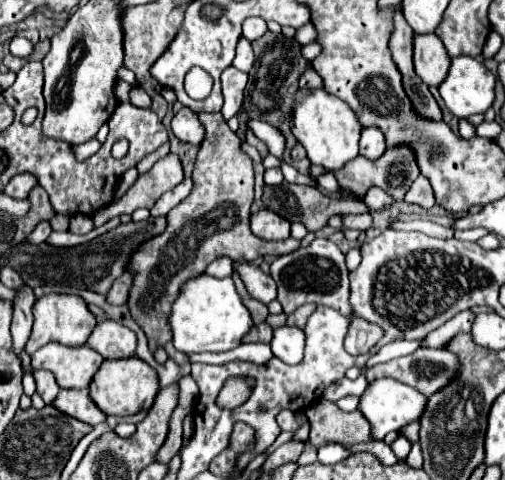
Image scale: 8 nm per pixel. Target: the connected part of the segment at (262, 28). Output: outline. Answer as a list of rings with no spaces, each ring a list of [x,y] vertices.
[[[252,16],[250,20],[244,20],[244,26],[242,26],[242,36],[248,38],[250,42],[260,38],[264,32],[268,30],[268,24],[260,18],[260,16]]]

